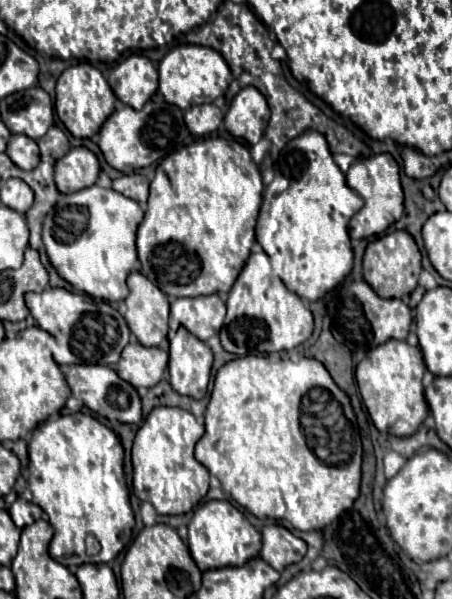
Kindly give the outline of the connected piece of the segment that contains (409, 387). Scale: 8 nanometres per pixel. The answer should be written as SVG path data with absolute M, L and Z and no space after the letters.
M390 340L374 348L358 366L356 380L362 400L368 408L370 418L382 434L410 436L428 416L428 404L424 400L424 358L418 346L410 346L404 340Z

